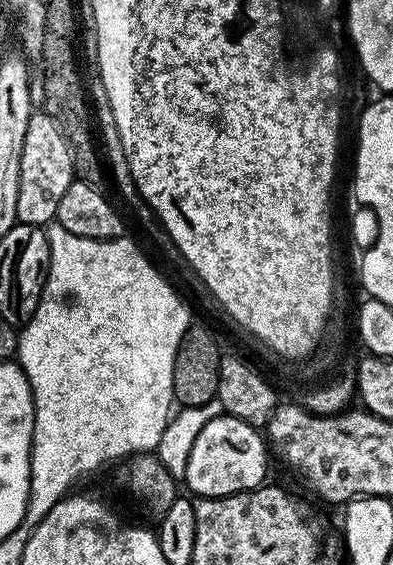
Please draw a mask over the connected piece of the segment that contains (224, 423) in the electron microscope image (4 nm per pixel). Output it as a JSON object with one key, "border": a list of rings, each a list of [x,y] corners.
{"border":[[[226,413],[209,421],[198,433],[189,451],[188,464],[182,475],[190,494],[204,499],[220,499],[264,486],[269,447],[264,436],[245,421]]]}

